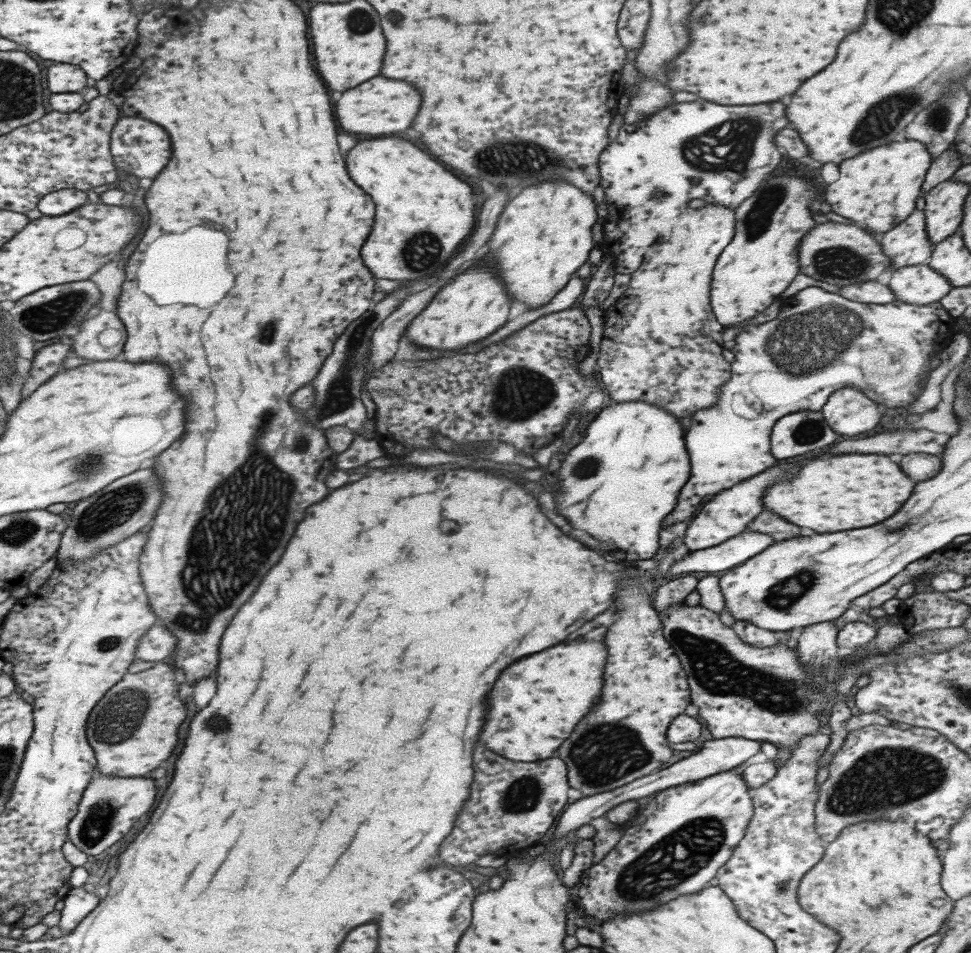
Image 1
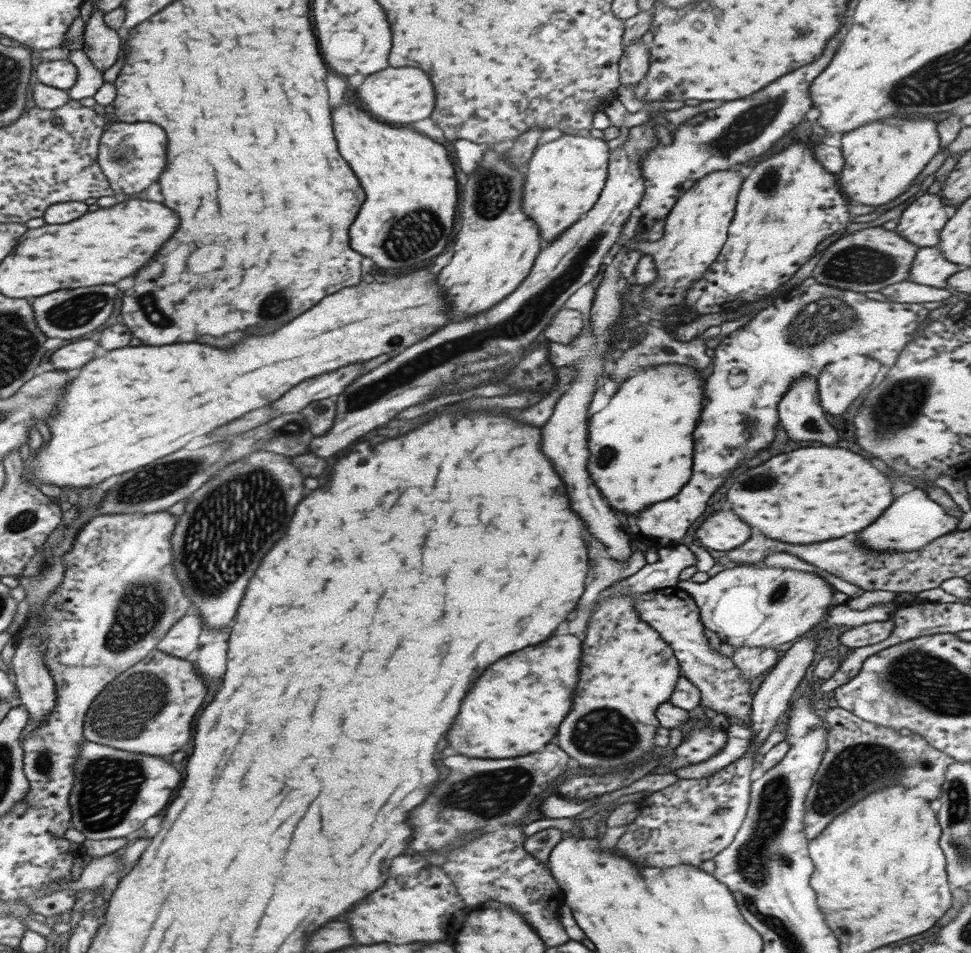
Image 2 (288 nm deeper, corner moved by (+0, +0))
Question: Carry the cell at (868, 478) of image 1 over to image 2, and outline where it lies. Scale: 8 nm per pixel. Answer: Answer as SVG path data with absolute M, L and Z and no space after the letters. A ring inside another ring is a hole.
M819 446L773 456L737 474L727 490L727 500L735 514L761 534L781 542L809 544L841 538L869 526L893 502L891 488L895 482L895 476L871 466L859 454Z

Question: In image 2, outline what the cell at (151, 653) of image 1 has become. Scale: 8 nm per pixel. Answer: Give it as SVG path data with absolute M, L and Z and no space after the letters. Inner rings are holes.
M187 610L187 616L179 618L169 632L159 640L157 650L181 658L185 660L197 646L199 646L199 636L201 636L201 620L197 618L197 614L191 610Z

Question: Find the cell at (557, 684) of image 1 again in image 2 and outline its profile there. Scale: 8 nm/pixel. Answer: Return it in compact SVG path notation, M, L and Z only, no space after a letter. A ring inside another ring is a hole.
M567 634L507 654L491 664L473 684L473 692L465 694L459 714L447 732L449 746L459 754L481 760L539 752L571 710L571 692L579 678L579 656L579 638Z

